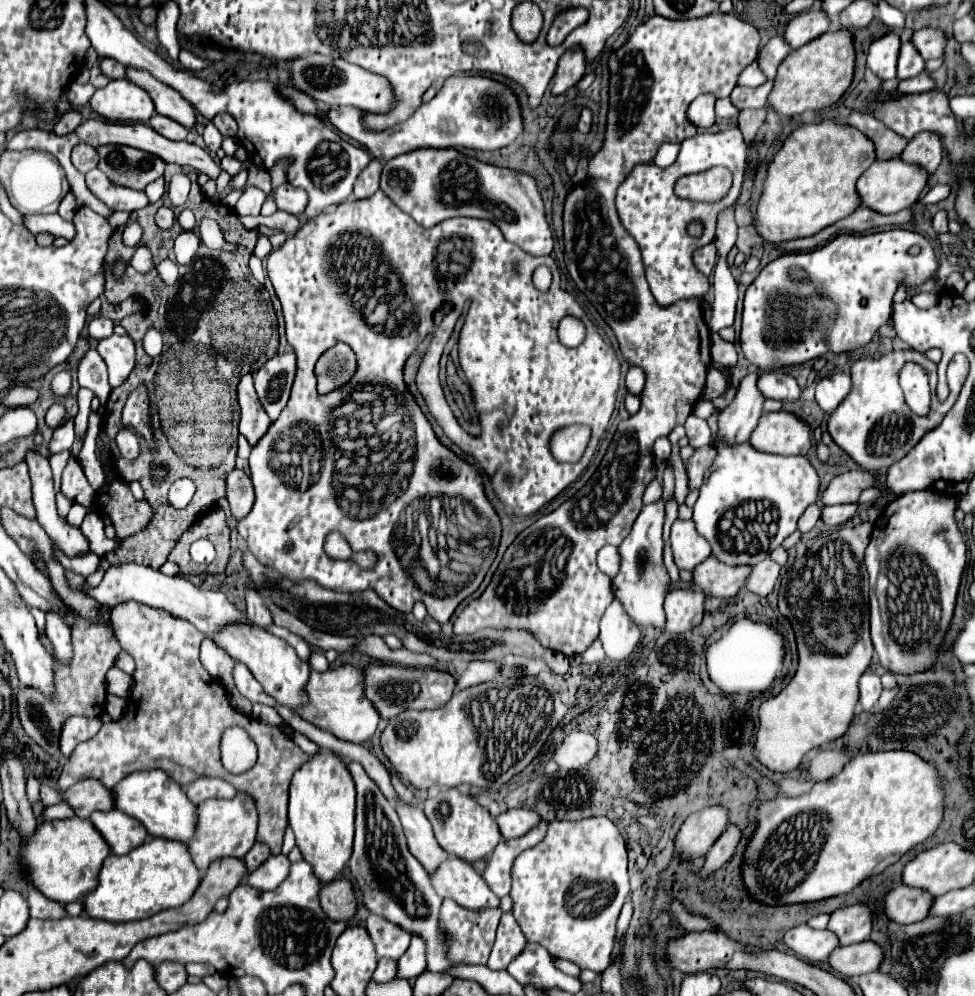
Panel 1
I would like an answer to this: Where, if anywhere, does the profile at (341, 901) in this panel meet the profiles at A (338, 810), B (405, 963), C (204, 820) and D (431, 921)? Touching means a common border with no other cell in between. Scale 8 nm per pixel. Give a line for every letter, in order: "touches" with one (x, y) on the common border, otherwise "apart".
A: touches (330, 882)
B: apart
C: apart
D: touches (353, 882)

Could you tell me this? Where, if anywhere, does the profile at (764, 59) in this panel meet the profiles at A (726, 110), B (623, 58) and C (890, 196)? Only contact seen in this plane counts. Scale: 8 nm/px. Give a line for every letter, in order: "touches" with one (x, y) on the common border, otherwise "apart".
A: apart
B: touches (758, 52)
C: apart

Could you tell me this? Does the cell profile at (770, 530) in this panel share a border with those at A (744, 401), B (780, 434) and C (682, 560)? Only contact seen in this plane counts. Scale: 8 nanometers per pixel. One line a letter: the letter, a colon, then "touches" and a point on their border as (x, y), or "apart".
A: touches (730, 443)
B: touches (774, 453)
C: touches (702, 536)

